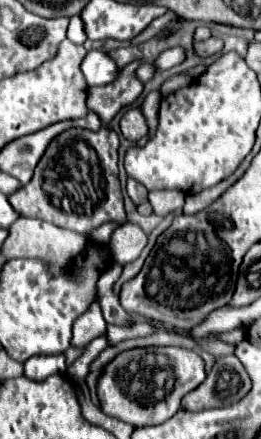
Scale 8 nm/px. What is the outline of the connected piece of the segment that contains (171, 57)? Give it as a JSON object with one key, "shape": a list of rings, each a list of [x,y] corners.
{"shape":[[[172,47],[172,49],[166,49],[162,55],[160,55],[155,61],[156,71],[161,72],[165,69],[170,69],[178,63],[182,63],[186,57],[186,53],[182,47]]]}

